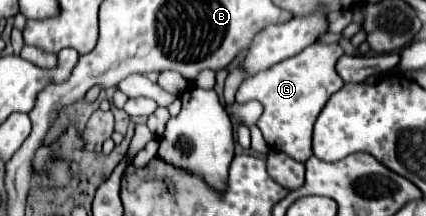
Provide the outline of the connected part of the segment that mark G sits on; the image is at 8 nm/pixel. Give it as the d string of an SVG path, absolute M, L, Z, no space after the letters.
M313 43L305 47L299 55L289 57L273 65L269 71L255 75L255 79L241 83L237 91L237 103L247 103L255 99L263 105L263 113L257 121L257 127L263 131L263 137L269 147L283 151L297 161L307 161L313 155L313 123L325 107L327 99L343 87L343 81L335 71L335 63L341 55L343 49L339 43Z

